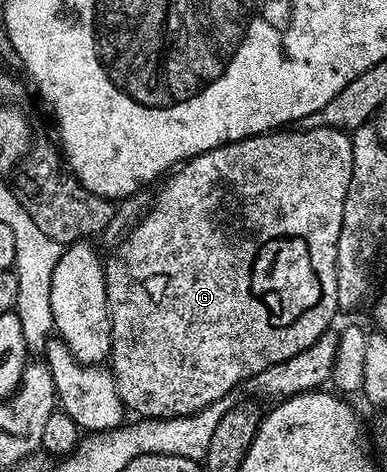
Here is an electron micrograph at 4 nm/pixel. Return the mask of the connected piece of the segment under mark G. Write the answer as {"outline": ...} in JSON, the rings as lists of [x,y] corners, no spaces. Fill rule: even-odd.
{"outline":[[[302,126],[292,127],[290,130],[272,130],[270,132],[261,132],[257,136],[246,136],[243,140],[234,140],[231,144],[222,144],[208,152],[202,152],[199,156],[195,156],[176,167],[174,171],[166,177],[167,181],[163,184],[163,189],[159,192],[159,197],[154,197],[153,203],[143,214],[143,219],[132,228],[131,233],[114,249],[115,252],[111,257],[105,260],[105,275],[107,277],[107,305],[111,311],[111,355],[109,357],[109,367],[113,375],[115,375],[115,385],[117,386],[117,394],[121,398],[124,409],[128,413],[136,412],[136,417],[150,418],[152,420],[170,420],[173,416],[193,416],[196,412],[207,408],[213,402],[217,402],[222,396],[230,396],[238,389],[246,380],[250,380],[253,376],[259,376],[261,370],[265,370],[269,366],[273,366],[277,362],[285,362],[289,358],[293,358],[293,354],[301,354],[309,346],[313,346],[313,342],[317,342],[317,338],[321,338],[323,332],[328,331],[332,327],[331,319],[340,311],[337,298],[337,240],[341,235],[341,222],[345,214],[345,194],[349,194],[349,178],[353,178],[353,146],[348,133],[342,132],[339,128],[309,128]],[[275,224],[283,224],[285,232],[275,232]],[[263,232],[275,232],[275,236],[267,236],[267,240],[263,240]],[[269,248],[289,248],[289,252],[304,252],[307,250],[307,270],[299,268],[295,262],[303,262],[305,256],[287,256],[289,262],[293,266],[289,266],[289,270],[271,270],[273,266],[269,266],[267,270],[267,250]]]}

